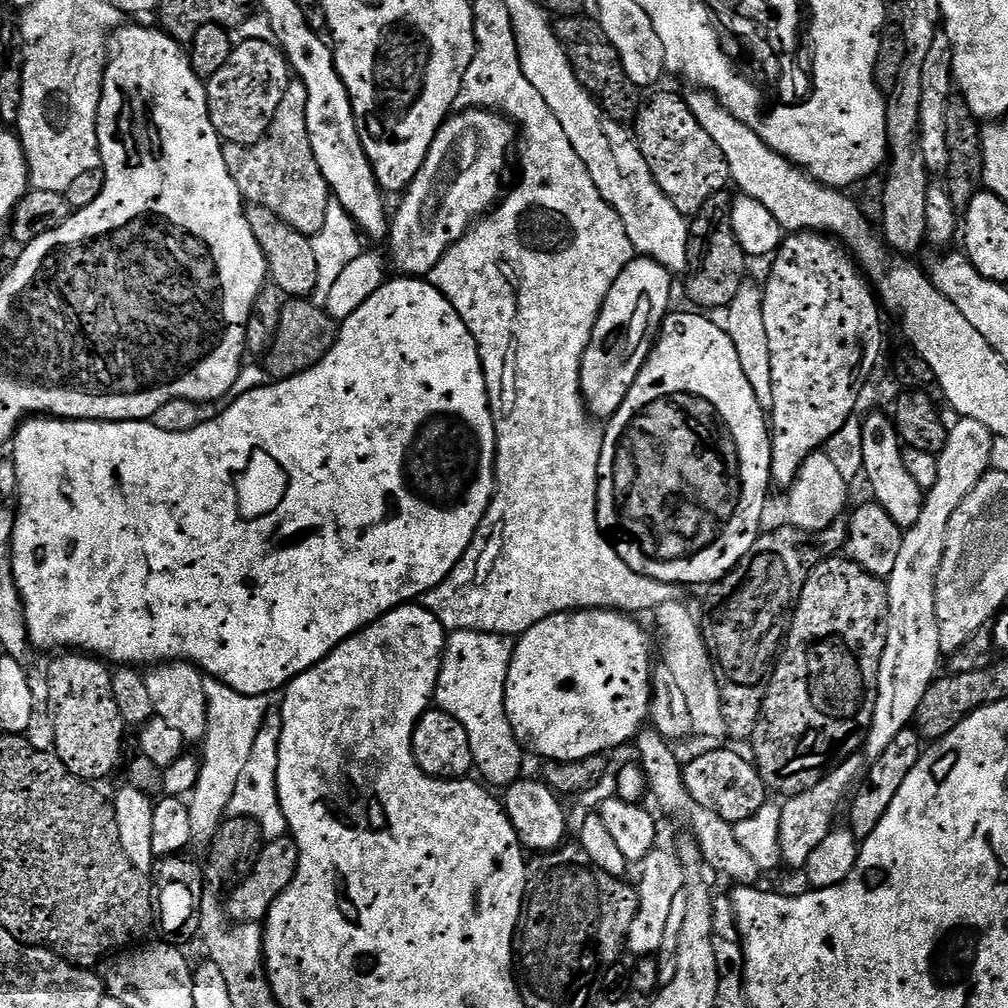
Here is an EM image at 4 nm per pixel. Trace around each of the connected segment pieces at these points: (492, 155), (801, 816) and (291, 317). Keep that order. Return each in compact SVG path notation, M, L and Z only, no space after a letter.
M465 108L449 115L426 154L422 170L418 170L414 182L403 193L404 201L390 220L386 245L392 251L393 266L400 271L397 273L408 278L427 277L446 254L446 250L450 250L450 246L454 246L454 242L466 235L469 228L501 199L505 191L504 171L508 168L508 155L511 152L513 155L517 140L517 125L495 110Z
M859 755L841 759L835 767L825 772L818 786L810 786L802 794L787 797L780 804L782 810L780 858L785 869L788 867L803 870L806 862L810 862L810 854L814 854L814 849L822 843L822 838L826 838L826 834L834 830L835 824L832 823L836 820L836 811L844 799L844 803L849 799L865 768L865 761Z
M308 298L289 299L282 310L282 322L278 322L274 342L262 360L265 370L272 375L269 377L273 381L294 378L322 362L330 346L334 346L337 331L337 321L333 320L321 305L312 303Z

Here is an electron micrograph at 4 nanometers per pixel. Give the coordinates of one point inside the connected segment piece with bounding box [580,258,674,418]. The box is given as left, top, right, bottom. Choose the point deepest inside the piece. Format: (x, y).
(629, 322)

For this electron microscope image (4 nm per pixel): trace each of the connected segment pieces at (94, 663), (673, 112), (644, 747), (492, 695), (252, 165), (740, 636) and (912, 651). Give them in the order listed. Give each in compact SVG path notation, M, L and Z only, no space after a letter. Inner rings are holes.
M68 650L48 668L48 712L52 715L52 736L56 739L56 757L78 778L89 782L101 782L116 768L120 760L120 747L124 744L126 725L118 714L118 702L114 702L112 672L105 661L79 650Z
M653 91L652 97L641 103L640 111L634 121L634 139L640 145L642 154L650 166L654 182L674 202L676 209L685 218L691 218L699 212L701 206L714 194L729 187L728 163L714 146L714 138L698 126L698 118L688 109L687 99L672 92Z
M648 726L637 734L634 741L634 749L640 757L638 763L643 771L644 779L647 787L656 795L656 800L669 812L672 816L681 816L688 823L691 839L696 841L698 847L702 850L702 858L706 858L706 862L721 877L729 876L730 879L736 880L737 885L752 886L757 883L756 880L762 876L762 869L754 862L754 858L750 858L750 854L746 854L746 850L742 850L738 838L734 838L734 827L728 824L722 818L718 818L718 814L714 814L714 810L706 810L706 806L698 806L698 802L694 802L694 798L690 798L690 794L684 785L684 773L682 771L682 760L676 757L676 752L671 743L665 740L663 736L658 735L656 729Z
M493 632L451 633L444 645L444 660L440 664L434 697L439 711L462 722L470 738L475 771L480 771L485 776L483 779L493 789L500 790L507 789L521 779L520 763L523 762L524 756L526 757L525 749L510 726L504 705L506 678L510 670L513 647L511 639L496 636Z
M299 78L289 79L286 94L282 94L282 102L274 114L274 122L270 122L263 138L257 144L225 143L224 157L230 178L234 178L248 204L274 210L274 214L309 238L322 230L330 193L310 146L310 130L306 130L306 86Z
M840 518L815 535L791 526L783 527L776 528L773 532L765 531L756 537L754 546L750 546L746 555L722 579L717 580L705 591L708 593L704 596L704 613L699 613L698 616L700 631L704 633L704 641L708 643L708 652L712 656L712 663L716 666L722 718L726 722L726 736L729 741L731 739L751 741L758 726L774 661L782 651L782 641L785 639L790 617L797 600L800 599L806 578L821 560L827 560L829 556L839 553L848 538L848 525Z
M963 418L955 422L956 425L953 423L949 427L946 446L938 457L938 482L927 489L922 514L918 514L918 522L905 531L902 550L898 550L898 562L894 562L894 570L886 577L888 637L878 670L878 698L874 706L874 718L862 745L863 755L869 761L876 760L878 754L890 746L890 741L915 721L918 706L922 698L926 698L926 690L937 680L941 671L936 575L942 562L946 530L954 510L962 506L966 494L974 490L976 481L990 470L990 450L994 439L992 431L982 426L982 422Z

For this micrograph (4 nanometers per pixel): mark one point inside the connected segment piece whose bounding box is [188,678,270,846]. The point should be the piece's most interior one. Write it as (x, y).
(234, 719)

